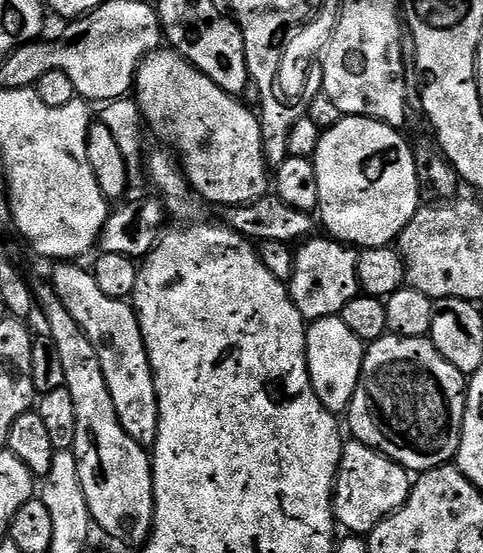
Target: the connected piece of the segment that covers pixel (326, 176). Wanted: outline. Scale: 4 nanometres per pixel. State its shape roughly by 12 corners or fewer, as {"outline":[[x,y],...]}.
{"outline":[[344,116],[314,157],[331,239],[387,248],[422,207],[416,153]]}

